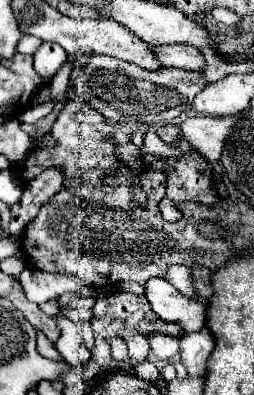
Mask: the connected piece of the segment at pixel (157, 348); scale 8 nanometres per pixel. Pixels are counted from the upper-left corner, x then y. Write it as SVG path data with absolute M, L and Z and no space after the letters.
M150 335L148 337L150 343L150 357L149 360L162 366L162 361L169 362L176 359L178 355L178 337L170 337L170 335Z

